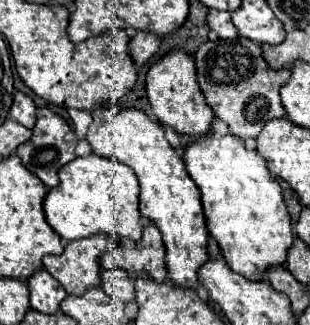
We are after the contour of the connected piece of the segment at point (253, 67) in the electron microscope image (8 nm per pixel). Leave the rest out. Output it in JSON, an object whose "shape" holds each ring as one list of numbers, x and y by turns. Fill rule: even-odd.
{"shape":[[239,38,235,42,227,40,209,40,199,46,195,54,197,64,197,84,207,100,207,104,213,108,215,116,223,120,231,134,245,140,245,138,257,138,261,128,273,120,273,118,285,118,285,108,279,98,281,86,287,84,291,72,275,72,269,68,269,64,263,58,261,46]]}

